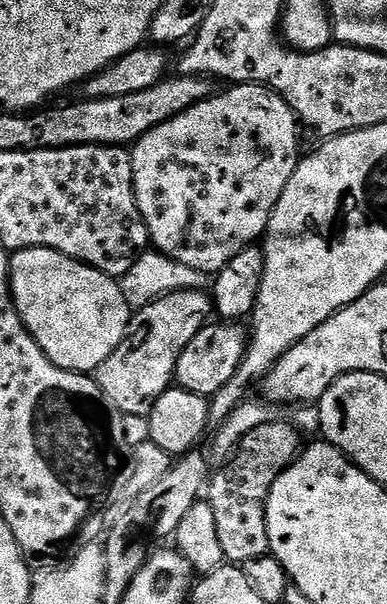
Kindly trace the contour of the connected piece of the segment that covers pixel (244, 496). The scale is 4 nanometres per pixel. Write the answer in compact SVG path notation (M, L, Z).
M273 420L263 422L238 443L236 455L228 466L213 473L206 490L206 501L214 508L214 525L218 527L218 541L222 544L225 559L232 564L243 564L258 560L269 553L268 525L266 524L266 504L274 488L274 480L296 459L302 449L301 431L291 421Z

